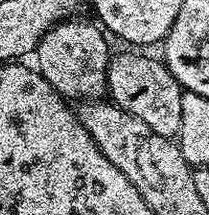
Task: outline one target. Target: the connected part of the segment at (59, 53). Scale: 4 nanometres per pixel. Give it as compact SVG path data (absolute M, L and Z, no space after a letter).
M93 20L61 21L38 41L36 68L56 92L67 99L82 97L83 102L96 101L107 96L106 72L112 56L107 34Z

